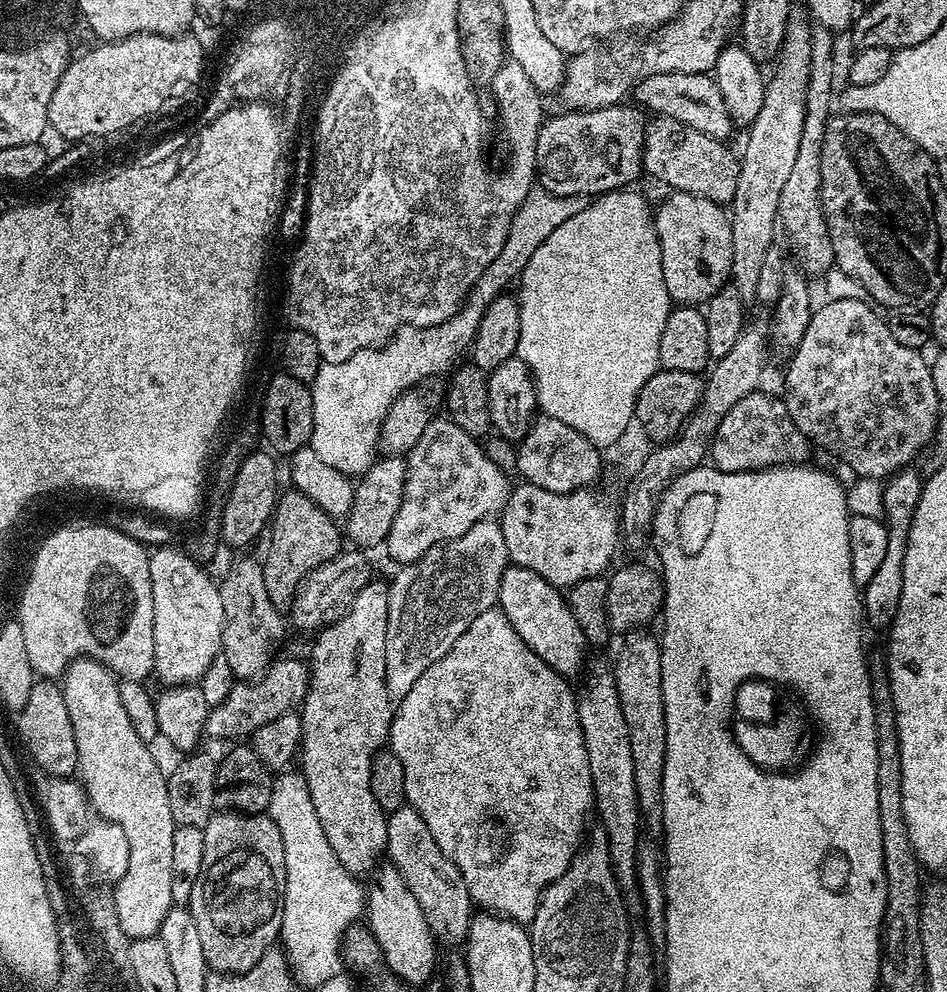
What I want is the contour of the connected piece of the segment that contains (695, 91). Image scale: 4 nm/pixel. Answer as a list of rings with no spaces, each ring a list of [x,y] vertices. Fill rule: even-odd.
[[[707,72],[650,74],[639,77],[635,82],[635,103],[649,113],[652,111],[656,116],[674,118],[682,122],[682,126],[690,126],[690,130],[698,130],[702,134],[710,134],[710,138],[715,140],[727,141],[728,135],[734,130],[730,111],[726,108],[715,79]]]

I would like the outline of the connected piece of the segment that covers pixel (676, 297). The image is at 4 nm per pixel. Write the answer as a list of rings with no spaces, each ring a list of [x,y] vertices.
[[[673,191],[655,209],[660,235],[662,274],[670,298],[680,306],[703,305],[722,290],[732,274],[732,222],[729,213],[713,200]]]

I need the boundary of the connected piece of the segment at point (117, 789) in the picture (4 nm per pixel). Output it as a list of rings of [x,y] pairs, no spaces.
[[[91,658],[73,660],[64,672],[62,687],[78,745],[78,779],[98,814],[122,826],[130,842],[130,862],[126,862],[126,874],[122,874],[114,890],[118,922],[122,922],[129,941],[157,935],[162,918],[174,906],[172,847],[177,822],[170,814],[165,769],[160,769],[155,754],[148,749],[149,741],[138,738],[138,730],[126,718],[122,698],[118,698],[118,680],[111,668]]]

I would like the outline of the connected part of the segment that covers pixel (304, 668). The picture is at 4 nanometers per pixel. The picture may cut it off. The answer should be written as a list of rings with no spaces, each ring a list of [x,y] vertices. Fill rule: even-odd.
[[[273,659],[268,668],[255,680],[238,682],[226,694],[226,702],[215,705],[208,714],[207,735],[251,737],[266,722],[274,722],[282,714],[293,711],[303,705],[304,696],[308,693],[310,668],[300,660]],[[296,704],[296,705],[295,705]]]

